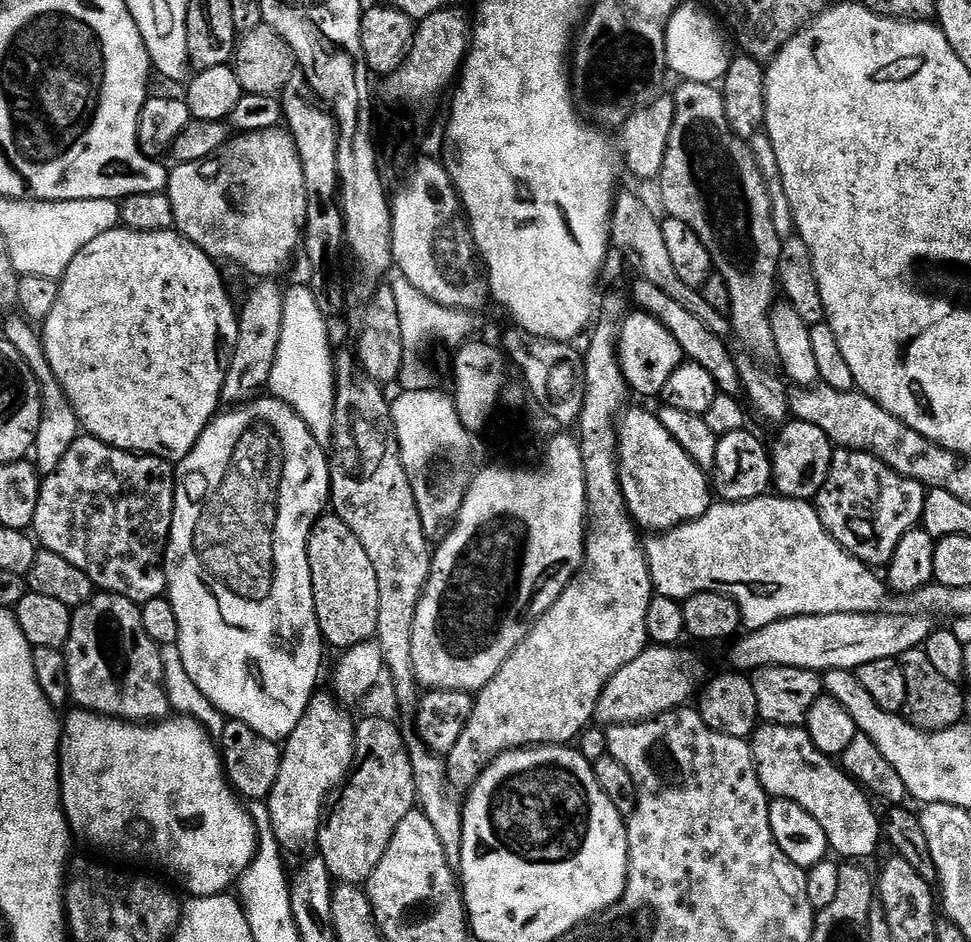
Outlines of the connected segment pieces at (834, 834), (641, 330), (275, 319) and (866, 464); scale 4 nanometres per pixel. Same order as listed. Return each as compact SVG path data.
M792 722L780 723L784 724L757 727L750 740L756 773L765 789L800 803L822 826L833 845L844 844L847 840L857 840L864 848L876 848L880 840L882 844L882 820L876 817L868 801L869 793L833 757L818 750L807 727Z
M629 311L620 325L620 369L623 370L624 380L633 393L641 392L644 396L652 396L655 392L663 393L667 389L668 379L685 359L685 355L668 327L646 311L635 311Z
M264 278L248 296L244 308L239 309L240 333L238 342L231 353L232 365L229 363L224 377L223 399L232 402L247 402L257 395L269 383L271 368L278 354L278 342L282 335L283 304L285 289L276 285L272 278Z
M840 446L833 451L832 468L814 503L826 530L842 545L852 546L856 536L860 540L880 540L891 528L907 529L924 515L925 485L915 475L903 476L880 460L868 450Z

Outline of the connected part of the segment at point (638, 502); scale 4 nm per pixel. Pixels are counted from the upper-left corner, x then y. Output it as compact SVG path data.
M632 408L626 412L618 420L616 454L620 473L620 493L624 496L624 503L633 521L637 525L645 524L646 527L652 528L648 530L667 530L675 528L677 524L697 520L699 516L706 514L706 510L714 503L712 488L708 485L709 473L696 465L690 454L686 454L684 447L676 441L674 434L670 434L670 430L666 430L655 411Z

